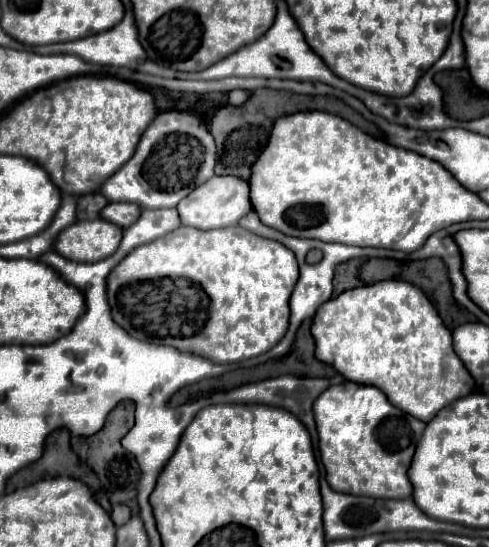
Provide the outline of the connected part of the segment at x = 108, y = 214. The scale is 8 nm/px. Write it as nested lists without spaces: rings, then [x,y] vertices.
[[[107,203],[101,209],[99,217],[105,219],[105,221],[109,219],[113,225],[119,225],[121,229],[125,229],[125,227],[129,227],[131,223],[135,223],[139,219],[139,211],[141,209],[133,203]]]

